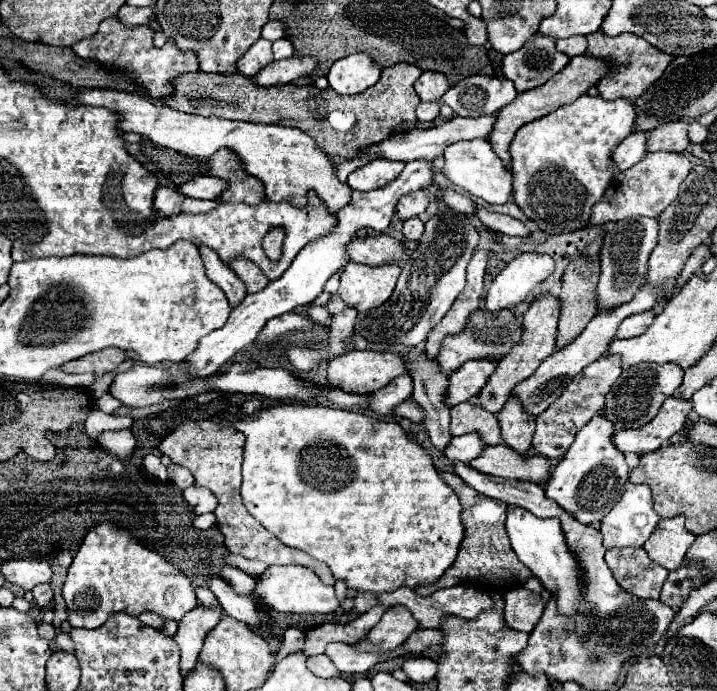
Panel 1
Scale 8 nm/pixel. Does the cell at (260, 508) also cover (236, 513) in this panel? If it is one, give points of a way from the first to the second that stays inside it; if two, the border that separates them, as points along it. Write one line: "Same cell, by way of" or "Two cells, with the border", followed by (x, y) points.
Two cells, with the border (243, 456), (242, 486), (240, 491), (243, 504), (254, 516), (254, 519), (258, 520), (271, 534), (279, 538), (285, 546), (297, 549)

